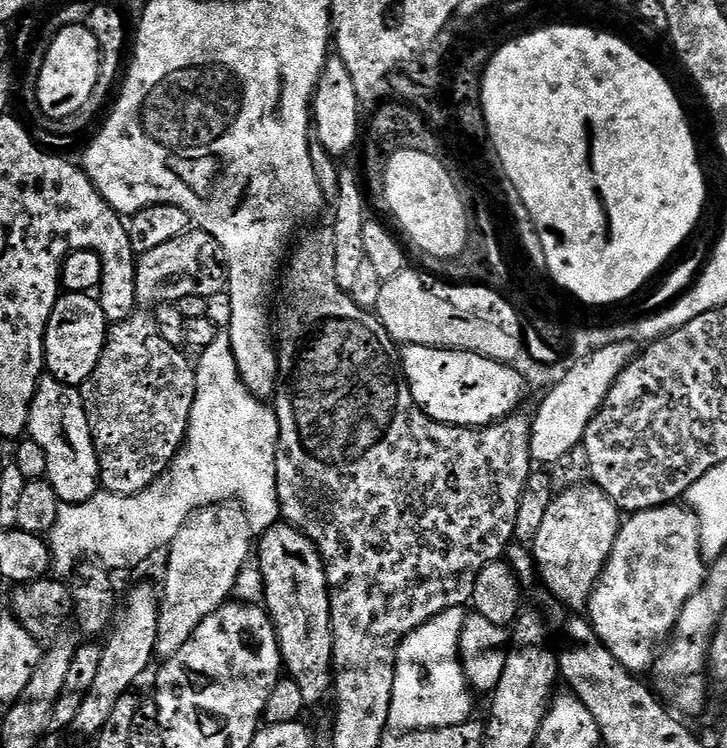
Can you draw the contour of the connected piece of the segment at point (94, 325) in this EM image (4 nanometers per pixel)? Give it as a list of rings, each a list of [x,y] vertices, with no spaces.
[[[67,292],[56,300],[50,314],[50,322],[44,335],[44,363],[55,380],[64,384],[79,386],[94,374],[98,358],[104,349],[110,323],[102,312],[102,306],[95,295],[87,292]]]

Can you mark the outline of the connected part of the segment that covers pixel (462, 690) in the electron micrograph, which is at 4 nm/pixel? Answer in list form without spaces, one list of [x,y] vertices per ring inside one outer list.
[[[451,608],[422,626],[418,626],[396,651],[394,694],[388,715],[389,729],[401,732],[421,732],[424,728],[445,728],[463,724],[473,715],[473,689],[464,675],[460,658],[460,635],[464,630],[464,608]]]

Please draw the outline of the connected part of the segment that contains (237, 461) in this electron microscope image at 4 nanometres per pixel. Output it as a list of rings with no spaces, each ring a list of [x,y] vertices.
[[[220,334],[212,345],[199,353],[199,356],[200,364],[198,360],[198,363],[195,365],[196,397],[194,398],[192,413],[188,419],[188,435],[180,451],[176,453],[176,459],[173,460],[170,465],[170,471],[166,476],[168,485],[164,485],[164,482],[154,483],[144,492],[137,494],[137,496],[115,496],[115,494],[110,491],[100,490],[97,491],[96,495],[90,497],[89,500],[81,504],[61,503],[56,509],[56,521],[52,524],[46,536],[48,547],[50,547],[52,551],[51,571],[55,573],[57,577],[71,577],[78,562],[83,561],[86,557],[99,562],[109,570],[116,570],[116,568],[136,568],[139,564],[146,563],[155,552],[161,551],[160,553],[163,553],[165,549],[171,545],[172,539],[184,529],[184,525],[187,524],[197,512],[205,508],[224,506],[229,502],[235,502],[239,507],[243,508],[245,516],[248,517],[248,524],[251,526],[253,533],[256,534],[266,531],[270,526],[274,526],[281,519],[280,503],[278,502],[278,494],[276,493],[276,450],[280,442],[279,415],[277,415],[275,411],[272,413],[271,410],[264,405],[267,403],[265,403],[261,397],[254,395],[254,393],[244,385],[244,380],[241,378],[240,371],[236,365],[236,358],[232,353],[232,342],[228,335]]]

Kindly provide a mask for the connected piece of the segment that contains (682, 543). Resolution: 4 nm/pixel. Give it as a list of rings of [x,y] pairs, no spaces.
[[[680,506],[651,508],[629,515],[621,523],[620,536],[586,609],[596,635],[633,674],[644,674],[653,667],[656,644],[663,645],[671,637],[684,604],[704,586],[706,561],[700,552],[699,521],[687,507],[676,507]]]

